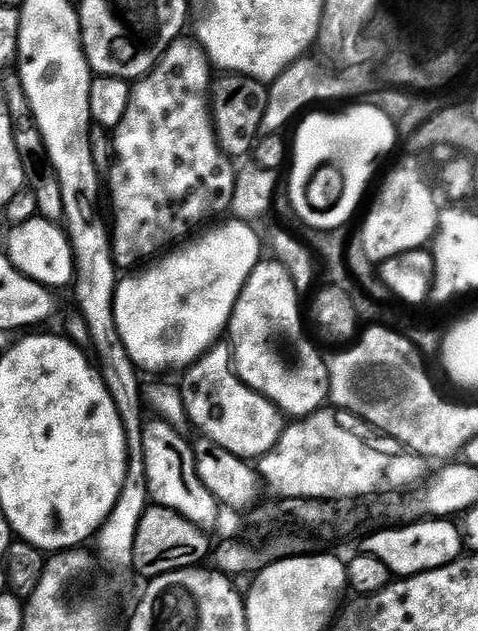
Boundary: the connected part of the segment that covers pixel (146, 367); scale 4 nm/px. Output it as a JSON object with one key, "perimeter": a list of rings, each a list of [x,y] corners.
{"perimeter":[[[234,217],[229,221],[230,223],[218,222],[213,225],[218,227],[210,226],[208,228],[210,231],[206,235],[198,234],[196,238],[189,241],[194,243],[186,242],[162,254],[156,261],[150,262],[148,266],[141,269],[146,271],[138,270],[136,273],[126,274],[129,276],[126,279],[124,276],[118,282],[113,302],[115,325],[119,325],[119,337],[123,337],[123,345],[127,345],[127,353],[131,361],[142,372],[184,372],[226,334],[229,318],[235,309],[235,301],[247,277],[251,277],[251,273],[263,259],[261,255],[263,239],[257,236],[255,229],[257,227],[252,222],[242,222]]]}

